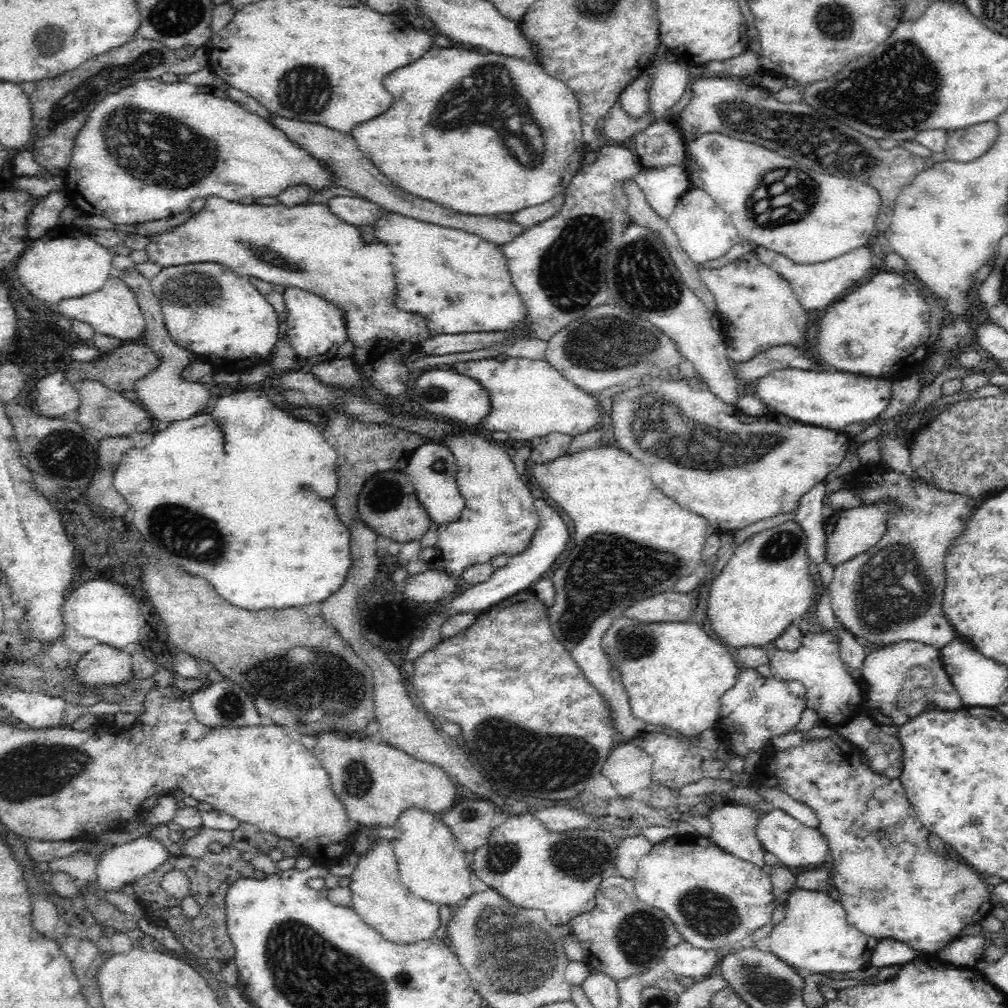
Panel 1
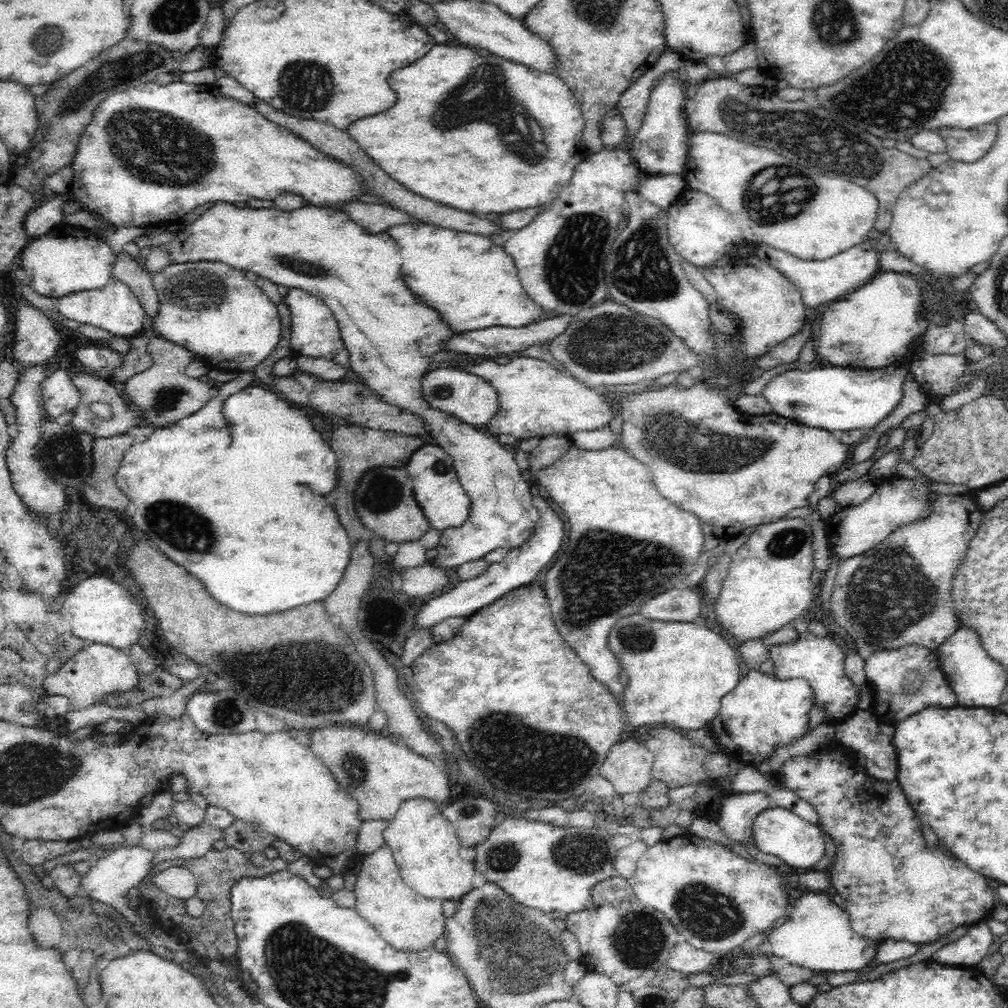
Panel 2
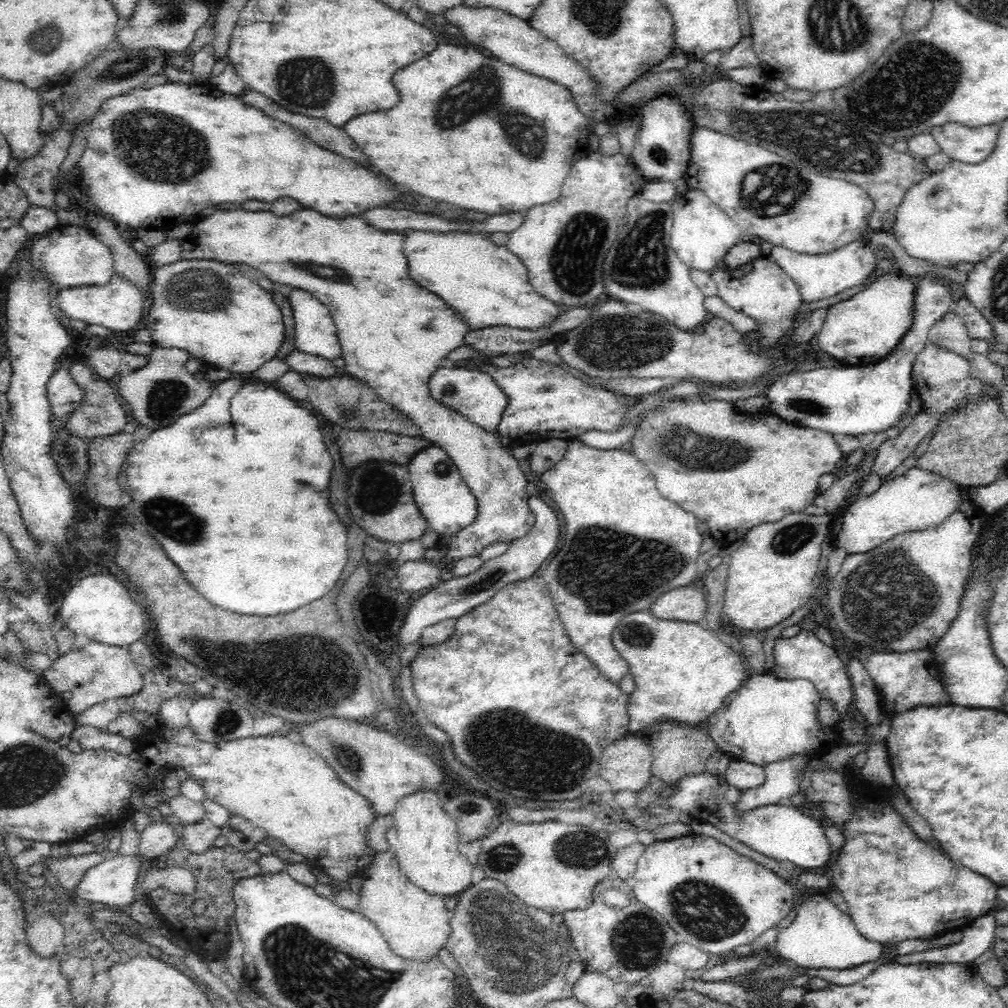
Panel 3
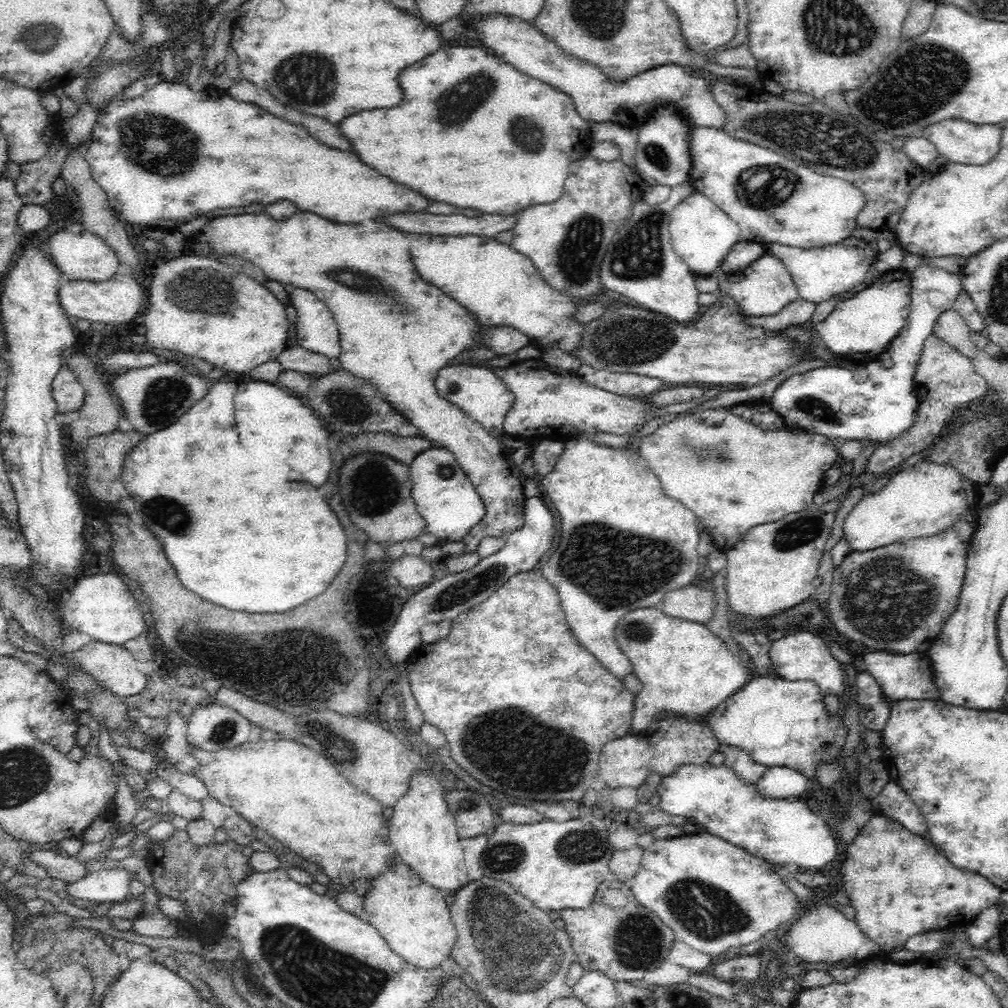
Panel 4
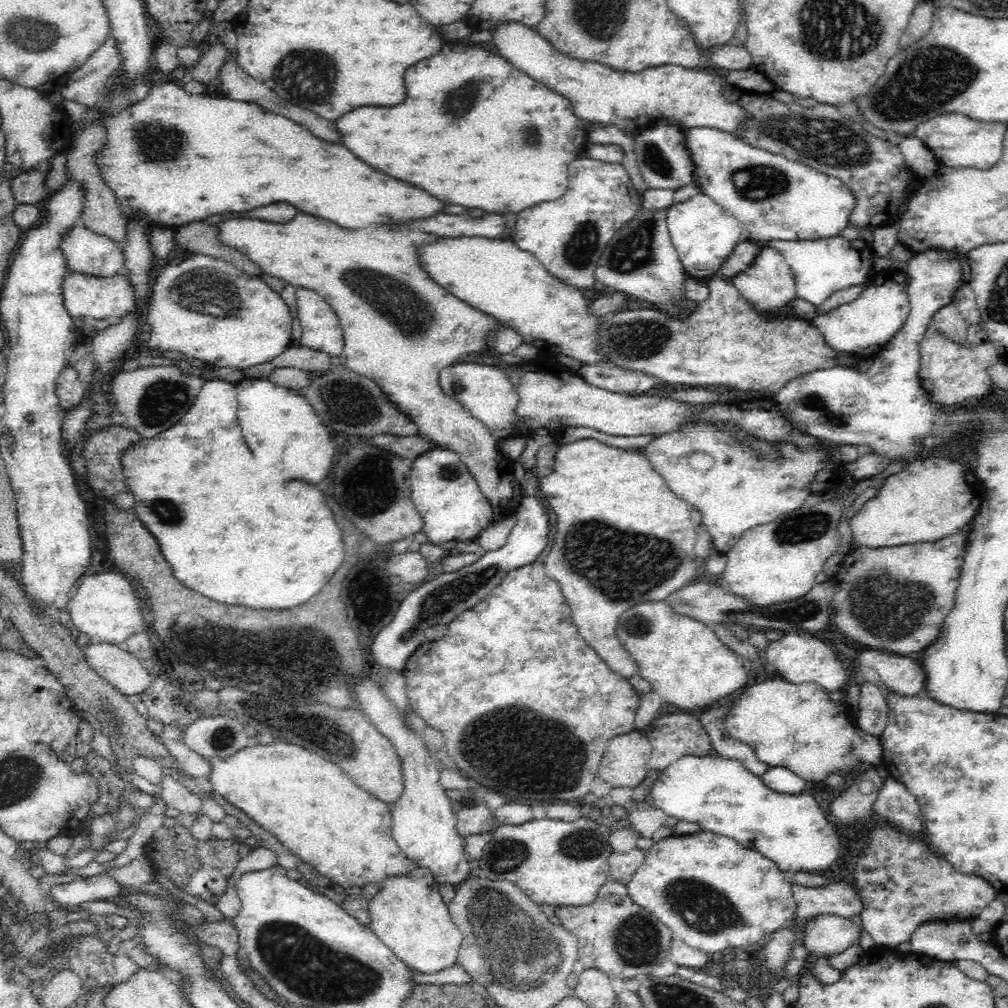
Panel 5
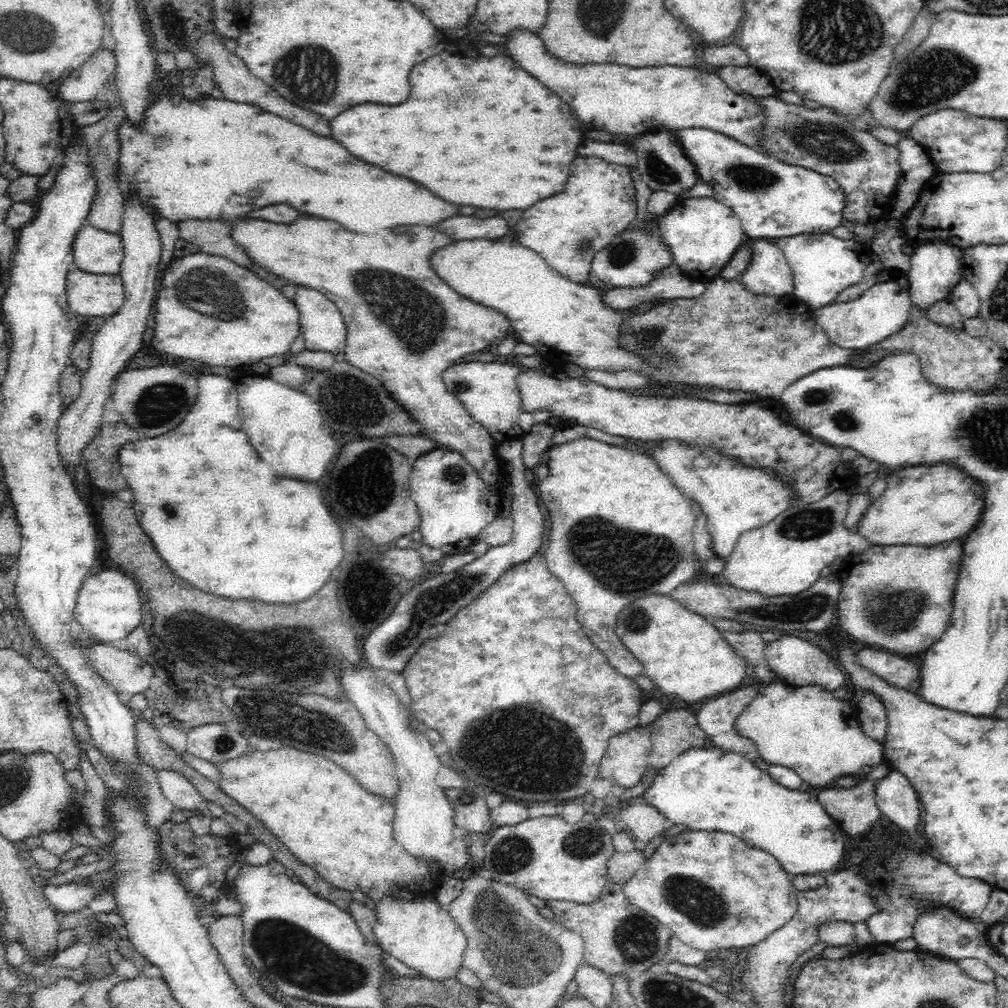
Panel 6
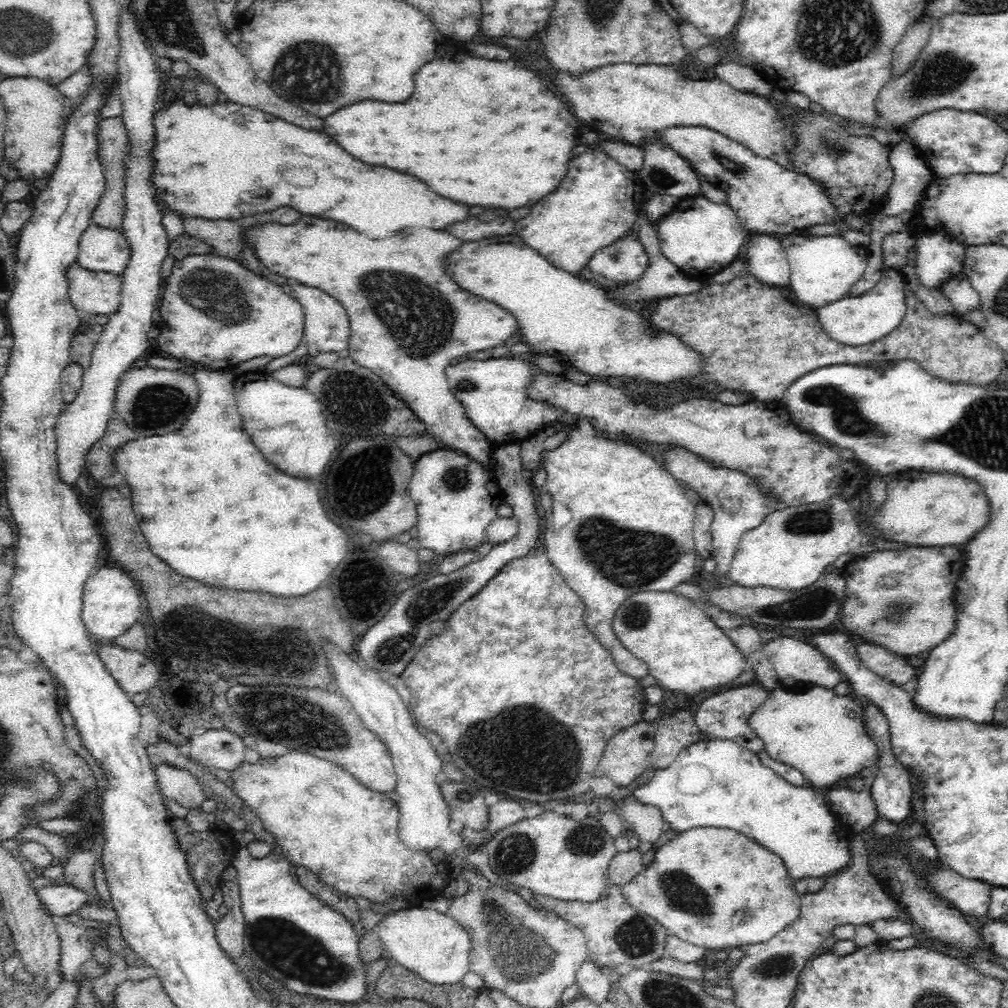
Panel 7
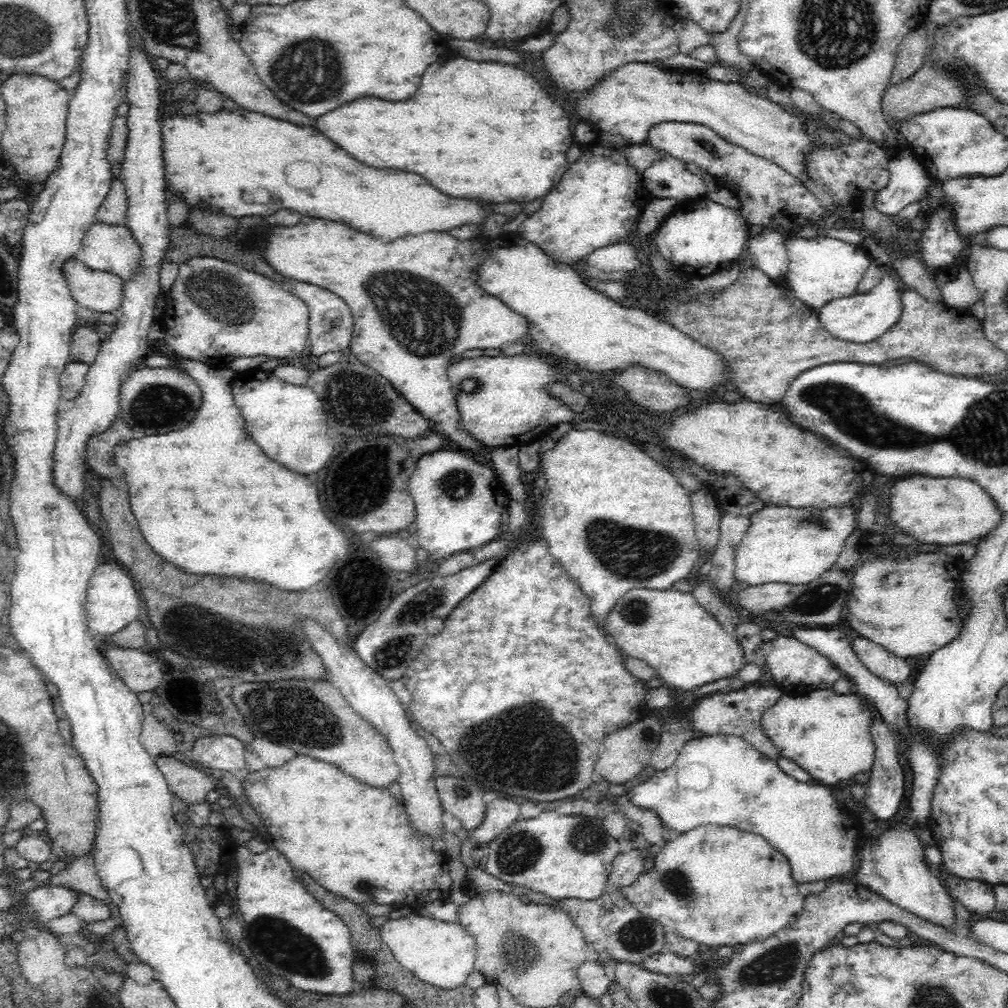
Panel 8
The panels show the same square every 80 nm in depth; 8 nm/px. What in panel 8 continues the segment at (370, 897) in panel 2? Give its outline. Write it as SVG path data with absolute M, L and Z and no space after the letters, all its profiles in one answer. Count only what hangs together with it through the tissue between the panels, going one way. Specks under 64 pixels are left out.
M417 913L399 919L388 919L379 929L383 943L392 951L394 958L415 977L429 985L452 990L462 986L474 969L476 954L475 938L458 922L444 922L426 918Z

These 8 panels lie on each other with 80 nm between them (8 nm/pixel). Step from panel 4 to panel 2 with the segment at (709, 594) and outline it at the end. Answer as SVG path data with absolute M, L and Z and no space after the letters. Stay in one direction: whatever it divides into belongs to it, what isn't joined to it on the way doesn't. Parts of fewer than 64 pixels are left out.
M683 587L668 590L648 600L638 613L650 620L663 622L694 622L700 616L700 596Z

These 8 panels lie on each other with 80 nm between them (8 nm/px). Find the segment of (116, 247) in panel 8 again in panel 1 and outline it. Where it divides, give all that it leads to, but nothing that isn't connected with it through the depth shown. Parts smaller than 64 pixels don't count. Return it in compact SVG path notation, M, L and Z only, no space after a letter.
M70 229L59 237L36 239L16 260L20 282L38 300L58 303L100 290L113 275L112 252L77 230Z

